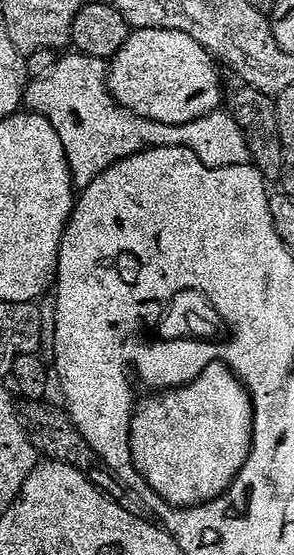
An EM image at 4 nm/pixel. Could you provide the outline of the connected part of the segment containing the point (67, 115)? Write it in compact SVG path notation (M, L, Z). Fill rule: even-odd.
M77 49L67 50L50 71L29 80L24 88L24 103L29 110L48 117L56 137L64 147L70 166L70 178L75 188L86 187L108 165L142 151L146 147L183 147L192 149L206 167L240 165L249 160L248 145L240 125L232 121L225 109L209 111L204 117L196 117L183 123L165 123L140 117L124 109L113 97L106 84L107 60L84 55Z

